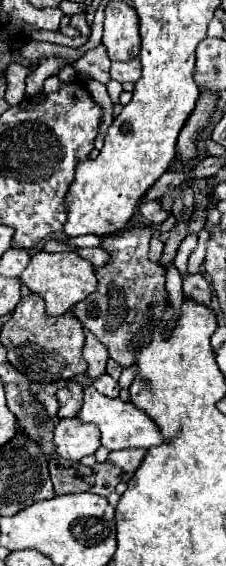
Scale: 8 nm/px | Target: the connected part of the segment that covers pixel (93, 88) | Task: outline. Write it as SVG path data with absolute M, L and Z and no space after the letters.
M89 78L85 84L87 84L87 90L89 90L89 94L93 96L93 100L99 102L99 104L103 106L103 110L105 110L105 114L103 114L103 124L101 124L101 132L99 132L99 136L97 136L97 140L95 140L95 148L101 150L105 132L107 132L111 120L113 120L113 104L111 104L111 98L109 98L109 94L107 94L105 84L101 84L99 80L93 80L93 78Z

